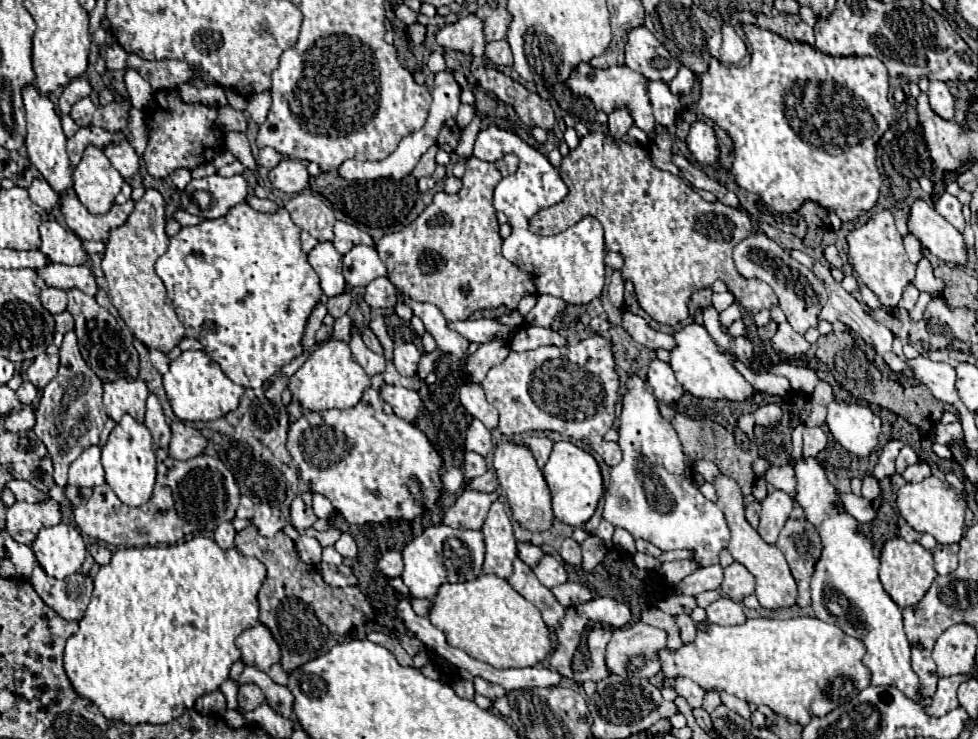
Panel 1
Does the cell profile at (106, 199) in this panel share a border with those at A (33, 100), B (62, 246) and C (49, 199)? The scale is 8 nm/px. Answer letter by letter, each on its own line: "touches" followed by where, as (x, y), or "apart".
A: touches (72, 177)
B: apart
C: apart

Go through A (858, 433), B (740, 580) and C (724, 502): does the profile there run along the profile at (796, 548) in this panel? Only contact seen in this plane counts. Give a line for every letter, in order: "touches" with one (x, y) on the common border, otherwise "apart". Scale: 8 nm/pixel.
A: apart
B: apart
C: touches (789, 569)

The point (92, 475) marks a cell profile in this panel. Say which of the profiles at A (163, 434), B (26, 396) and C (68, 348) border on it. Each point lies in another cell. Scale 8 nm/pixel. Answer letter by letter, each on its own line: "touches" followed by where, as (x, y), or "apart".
A: apart
B: apart
C: touches (75, 459)

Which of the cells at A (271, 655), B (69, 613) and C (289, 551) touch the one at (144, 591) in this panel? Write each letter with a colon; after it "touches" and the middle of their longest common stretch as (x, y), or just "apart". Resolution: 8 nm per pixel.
A: touches (238, 635)
B: touches (88, 603)
C: touches (263, 580)

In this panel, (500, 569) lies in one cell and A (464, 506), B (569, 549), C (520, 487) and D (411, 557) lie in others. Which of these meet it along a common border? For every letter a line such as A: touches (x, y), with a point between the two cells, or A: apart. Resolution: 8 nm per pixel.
A: touches (487, 513)
B: apart
C: touches (509, 512)
D: touches (484, 551)

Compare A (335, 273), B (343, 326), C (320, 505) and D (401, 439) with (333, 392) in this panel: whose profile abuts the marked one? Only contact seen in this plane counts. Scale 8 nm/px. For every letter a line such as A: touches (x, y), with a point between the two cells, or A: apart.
A: apart
B: touches (340, 340)
C: apart
D: touches (338, 407)

